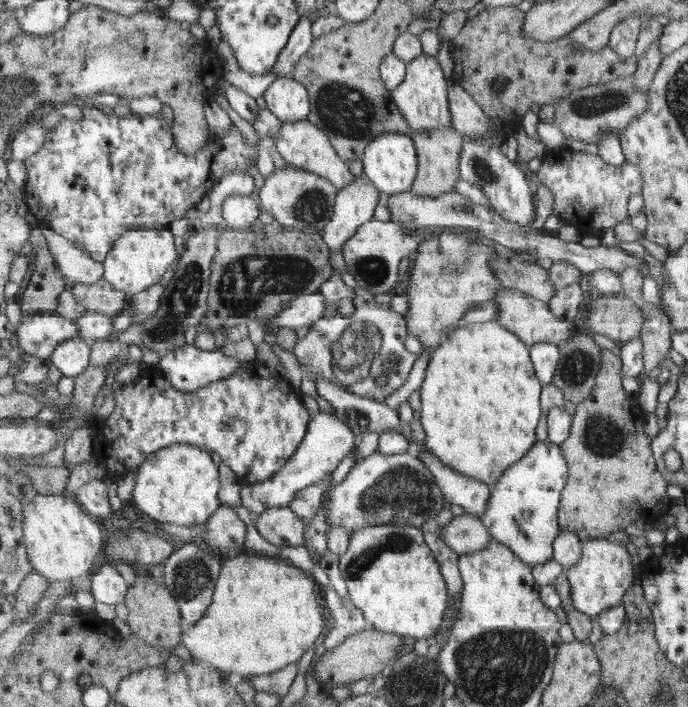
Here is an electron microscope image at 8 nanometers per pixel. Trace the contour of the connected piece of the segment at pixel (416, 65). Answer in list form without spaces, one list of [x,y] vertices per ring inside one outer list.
[[[423,53],[419,59],[411,62],[407,68],[407,76],[399,87],[393,91],[394,101],[411,126],[411,134],[429,132],[435,128],[453,126],[451,110],[449,110],[449,94],[447,94],[447,76],[443,74],[436,56]]]

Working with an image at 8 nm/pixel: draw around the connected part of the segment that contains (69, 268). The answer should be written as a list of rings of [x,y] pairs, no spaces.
[[[43,229],[48,246],[62,274],[67,276],[76,286],[90,286],[104,279],[104,262],[93,260],[89,252],[77,248],[71,240],[49,229]]]

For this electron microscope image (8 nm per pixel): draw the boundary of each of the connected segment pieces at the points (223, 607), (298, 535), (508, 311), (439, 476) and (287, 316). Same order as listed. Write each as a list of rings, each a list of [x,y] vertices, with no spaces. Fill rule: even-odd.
[[[251,553],[231,554],[225,557],[214,599],[206,615],[192,626],[187,625],[181,640],[192,657],[229,672],[228,682],[235,687],[248,676],[271,674],[298,663],[309,648],[324,639],[319,592],[317,583],[308,572],[293,567],[287,561]]]
[[[290,505],[267,509],[257,518],[256,528],[274,546],[296,547],[306,542],[306,526]]]
[[[501,286],[496,293],[496,298],[490,304],[499,306],[496,322],[531,347],[539,342],[553,342],[558,345],[567,343],[576,335],[577,328],[573,322],[560,320],[549,310],[547,303],[537,300],[525,292]]]
[[[424,440],[418,442],[418,458],[425,464],[435,478],[439,481],[439,486],[443,488],[444,496],[450,504],[461,506],[469,515],[481,517],[487,512],[489,498],[491,498],[492,486],[471,478],[463,476],[445,462],[441,462],[425,444]]]
[[[320,294],[299,296],[291,302],[290,307],[281,311],[269,321],[275,332],[281,329],[307,328],[315,325],[325,313],[325,298]]]

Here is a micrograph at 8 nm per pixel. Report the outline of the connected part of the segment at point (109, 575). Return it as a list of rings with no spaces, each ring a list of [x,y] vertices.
[[[102,564],[91,577],[91,593],[97,602],[114,606],[126,602],[130,587],[114,564]]]

